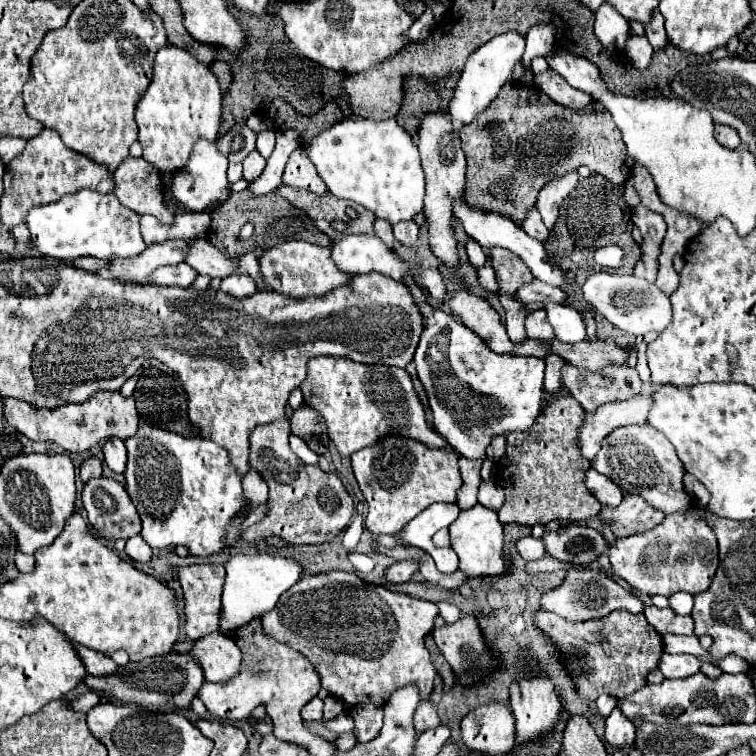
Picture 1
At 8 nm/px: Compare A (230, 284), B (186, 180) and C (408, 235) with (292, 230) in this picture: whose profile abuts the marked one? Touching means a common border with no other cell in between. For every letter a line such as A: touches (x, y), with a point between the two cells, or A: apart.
A: apart
B: touches (218, 205)
C: apart

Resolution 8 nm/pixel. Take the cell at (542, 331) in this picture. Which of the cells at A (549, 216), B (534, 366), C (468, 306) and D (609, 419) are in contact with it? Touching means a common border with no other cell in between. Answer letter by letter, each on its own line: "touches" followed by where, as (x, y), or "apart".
A: apart
B: apart
C: touches (538, 339)
D: apart

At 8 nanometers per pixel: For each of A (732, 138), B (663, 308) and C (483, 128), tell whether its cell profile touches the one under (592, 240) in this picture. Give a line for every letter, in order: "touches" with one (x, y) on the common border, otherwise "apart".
A: apart
B: touches (610, 272)
C: touches (606, 179)

